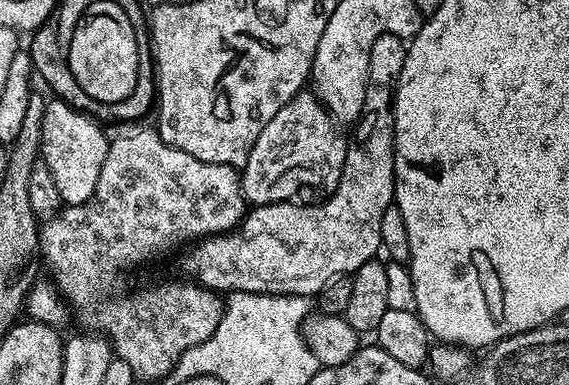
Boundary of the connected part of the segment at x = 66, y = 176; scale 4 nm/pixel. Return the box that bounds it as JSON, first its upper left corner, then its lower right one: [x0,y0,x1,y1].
[39,98,107,207]

